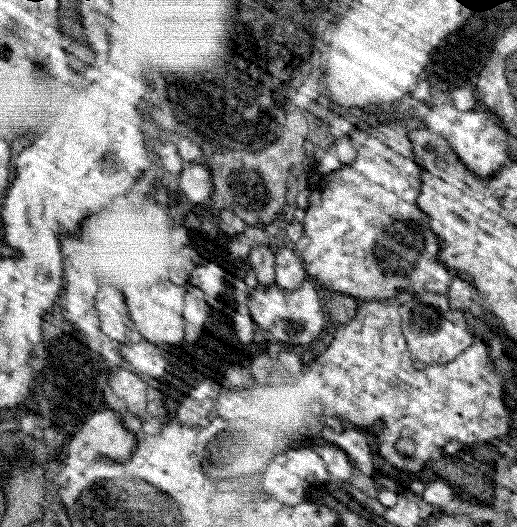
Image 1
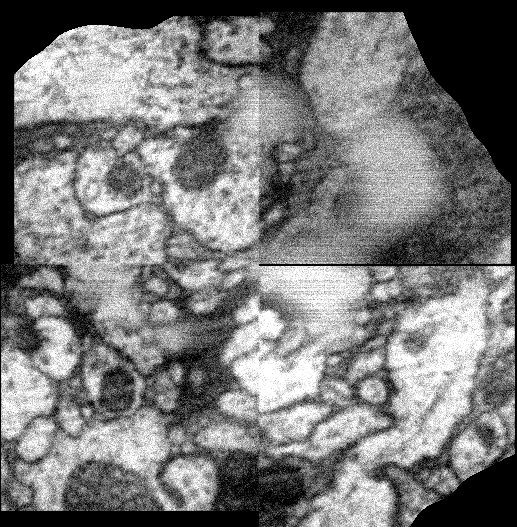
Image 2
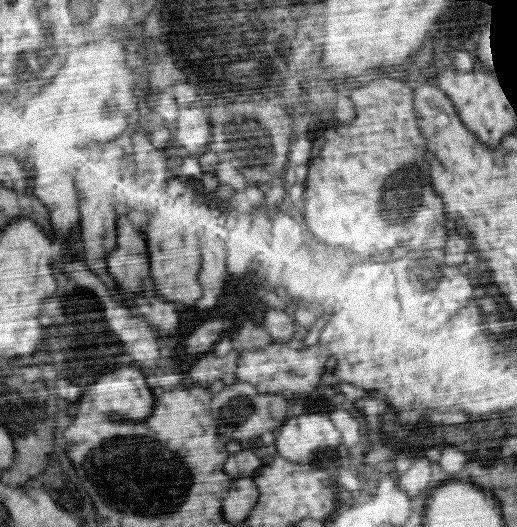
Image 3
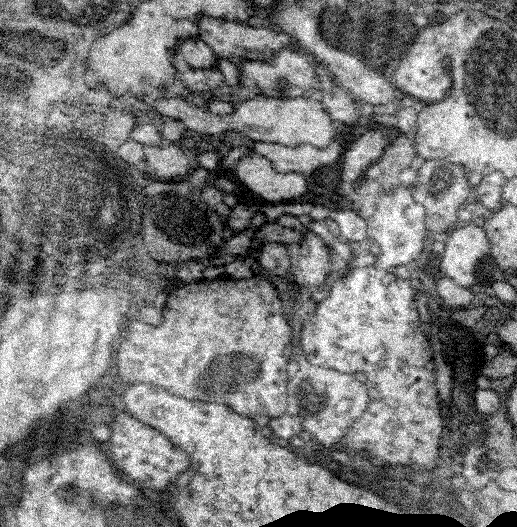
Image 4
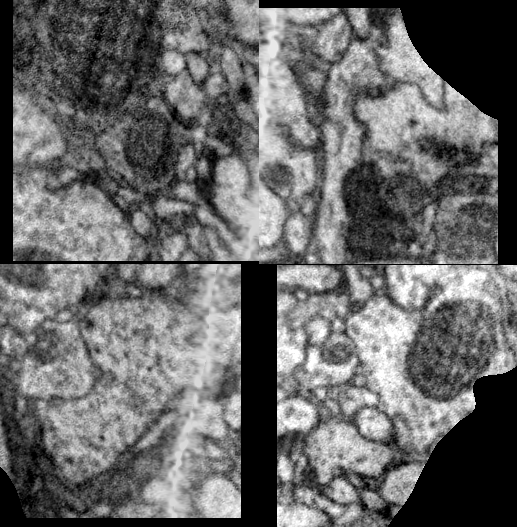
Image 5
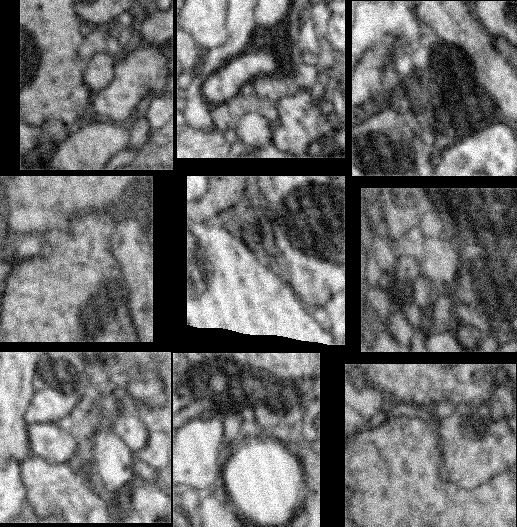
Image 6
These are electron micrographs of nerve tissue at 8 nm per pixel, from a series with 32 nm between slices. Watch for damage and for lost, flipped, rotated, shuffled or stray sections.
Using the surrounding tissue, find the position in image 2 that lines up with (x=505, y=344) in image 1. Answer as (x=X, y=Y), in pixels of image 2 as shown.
(x=58, y=132)

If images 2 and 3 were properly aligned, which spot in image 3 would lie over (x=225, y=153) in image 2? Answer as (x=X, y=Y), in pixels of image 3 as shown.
(x=392, y=175)

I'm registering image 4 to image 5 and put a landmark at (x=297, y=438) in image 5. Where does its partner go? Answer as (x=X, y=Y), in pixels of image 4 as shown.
(x=485, y=262)

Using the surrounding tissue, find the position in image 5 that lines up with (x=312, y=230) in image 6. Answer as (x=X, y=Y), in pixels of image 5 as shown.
(x=469, y=345)

